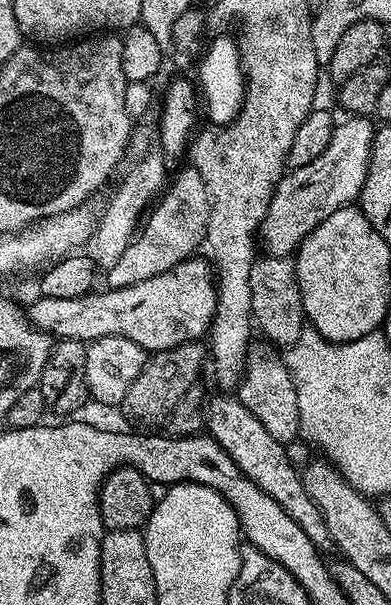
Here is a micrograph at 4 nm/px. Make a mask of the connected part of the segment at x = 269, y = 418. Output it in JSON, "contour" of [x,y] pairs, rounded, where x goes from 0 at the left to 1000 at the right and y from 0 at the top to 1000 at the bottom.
{"contour":[[[645,562],[642,572],[632,575],[621,625],[606,638],[606,660],[668,699],[668,706],[698,719],[698,726],[742,732],[770,716],[760,646],[744,617],[734,612],[726,585],[703,577],[711,575],[680,562]]]}

